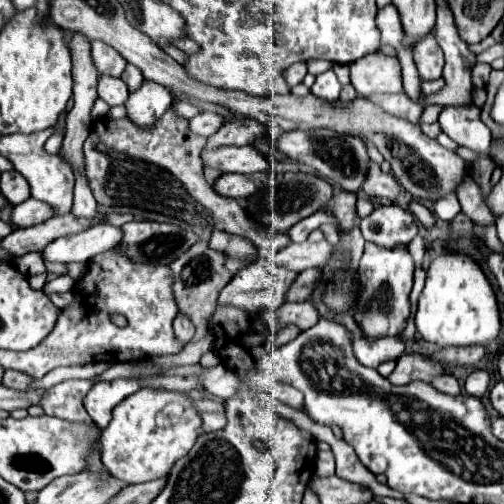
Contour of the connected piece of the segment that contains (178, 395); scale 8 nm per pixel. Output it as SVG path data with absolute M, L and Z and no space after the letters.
M141 388L113 408L111 424L101 432L101 462L127 484L149 482L167 476L175 460L185 456L201 434L201 414L185 392Z

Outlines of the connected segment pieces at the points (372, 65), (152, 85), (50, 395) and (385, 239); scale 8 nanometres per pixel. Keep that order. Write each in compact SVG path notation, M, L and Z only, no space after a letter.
M371 52L361 60L349 64L349 70L351 70L351 84L355 86L359 96L403 92L401 68L397 56Z
M143 80L143 84L135 92L129 92L125 108L127 116L137 126L149 128L151 124L155 124L159 116L163 116L171 102L173 102L171 92L165 86L151 80Z
M65 380L47 390L41 406L47 416L61 416L71 422L91 422L89 414L83 408L85 394L93 388L97 380Z
M381 204L369 218L361 220L361 232L365 240L379 246L407 246L417 236L419 224L411 212L395 204Z

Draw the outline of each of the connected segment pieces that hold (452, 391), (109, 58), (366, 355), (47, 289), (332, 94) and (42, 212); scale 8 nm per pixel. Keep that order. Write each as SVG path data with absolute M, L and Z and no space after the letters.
M441 376L441 378L435 378L431 384L433 384L439 392L443 392L443 394L449 394L449 396L461 394L461 386L459 386L459 382L457 382L453 376Z
M99 40L91 42L91 56L93 56L93 62L95 62L99 74L121 76L123 68L127 66L123 56L115 48L109 48L109 44L103 44Z
M359 338L353 342L353 350L355 356L361 360L361 364L377 368L387 360L397 360L405 352L405 342L401 338L379 338L379 340Z
M68 275L59 276L49 281L43 288L45 294L65 293L73 290L75 281Z
M333 70L319 74L313 88L311 88L311 94L317 98L323 98L323 100L337 100L339 92L341 92L341 84L339 84Z
M29 198L29 200L13 206L11 222L13 222L15 226L19 226L19 228L29 228L29 226L41 224L41 222L53 218L53 216L55 216L55 210L53 210L47 202Z

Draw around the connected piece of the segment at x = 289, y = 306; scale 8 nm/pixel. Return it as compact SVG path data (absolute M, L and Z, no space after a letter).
M305 300L305 302L285 302L279 310L279 328L281 330L285 324L297 324L301 330L307 330L311 328L313 324L319 322L319 312L315 308L315 304L311 300Z

